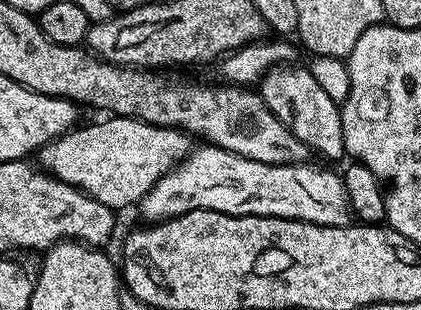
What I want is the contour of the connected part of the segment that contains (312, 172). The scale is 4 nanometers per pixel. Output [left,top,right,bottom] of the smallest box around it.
[139,145,351,227]

